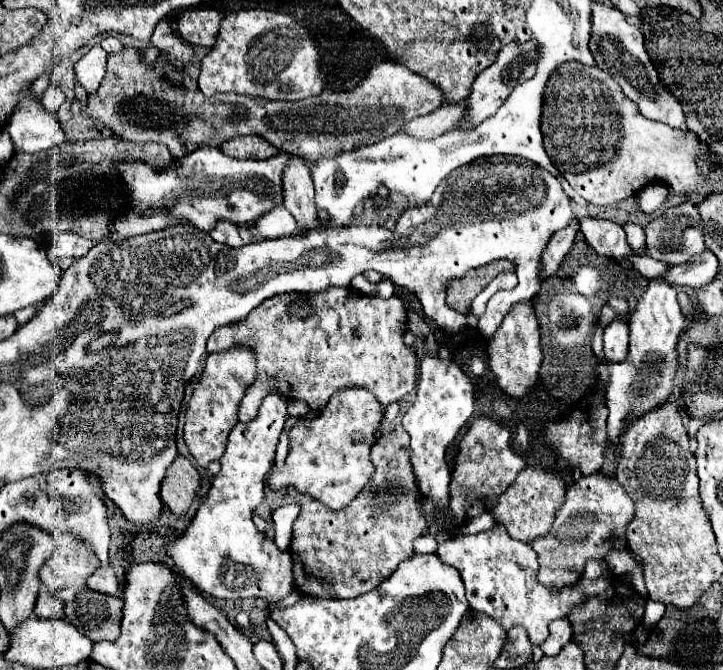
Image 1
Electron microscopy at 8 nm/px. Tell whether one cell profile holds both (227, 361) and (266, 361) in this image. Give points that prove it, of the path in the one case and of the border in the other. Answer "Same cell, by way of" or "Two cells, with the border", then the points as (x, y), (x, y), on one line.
Two cells, with the border (207, 355), (220, 353), (233, 347), (247, 347), (247, 349), (253, 351), (257, 360), (256, 375), (253, 383), (247, 389)

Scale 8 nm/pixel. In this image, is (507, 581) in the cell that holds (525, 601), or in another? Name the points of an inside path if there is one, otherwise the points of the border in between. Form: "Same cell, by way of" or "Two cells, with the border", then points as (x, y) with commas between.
Same cell, by way of (520, 591)

